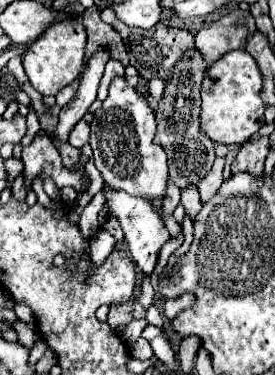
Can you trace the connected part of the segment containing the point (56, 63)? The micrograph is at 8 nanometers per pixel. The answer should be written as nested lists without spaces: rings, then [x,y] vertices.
[[[79,17],[53,23],[35,43],[31,43],[31,47],[23,55],[23,69],[33,89],[37,89],[41,95],[57,95],[59,89],[75,81],[83,73],[85,43],[87,43],[87,35]]]

